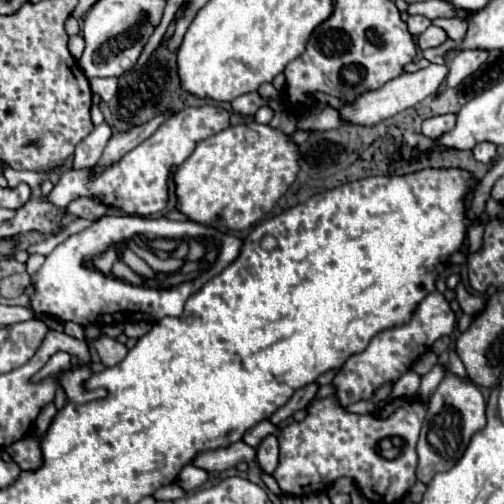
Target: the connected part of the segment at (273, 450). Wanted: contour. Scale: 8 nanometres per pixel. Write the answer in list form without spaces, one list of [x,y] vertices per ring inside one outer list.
[[[269,435],[261,441],[259,449],[257,449],[257,461],[261,463],[261,467],[267,473],[273,473],[277,469],[277,461],[279,461],[279,443],[275,435]]]

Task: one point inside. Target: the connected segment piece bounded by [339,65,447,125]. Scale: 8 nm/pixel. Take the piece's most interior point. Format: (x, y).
(408, 89)

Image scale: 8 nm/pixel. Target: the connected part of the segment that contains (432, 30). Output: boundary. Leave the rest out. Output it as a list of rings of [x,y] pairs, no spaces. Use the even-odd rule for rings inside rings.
[[[435,25],[427,27],[427,29],[419,35],[419,47],[421,47],[421,49],[439,47],[439,45],[443,45],[445,41],[447,41],[447,33],[445,33],[445,29],[435,27]]]

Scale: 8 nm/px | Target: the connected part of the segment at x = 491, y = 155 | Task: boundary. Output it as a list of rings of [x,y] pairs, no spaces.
[[[479,143],[473,147],[473,155],[479,163],[491,163],[497,155],[497,147],[493,143]]]

